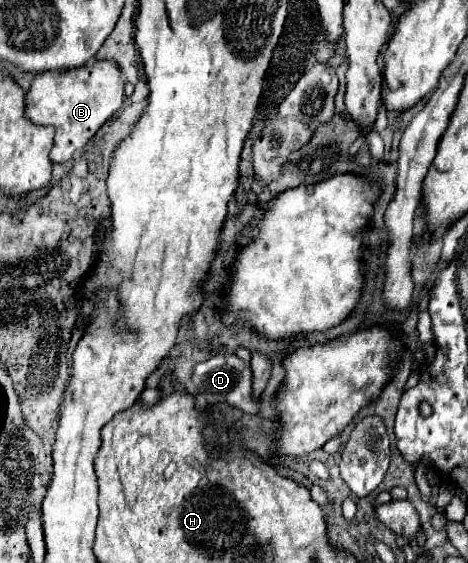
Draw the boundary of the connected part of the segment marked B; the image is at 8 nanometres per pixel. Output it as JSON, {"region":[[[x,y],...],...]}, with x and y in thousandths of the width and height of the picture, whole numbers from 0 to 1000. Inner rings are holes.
{"region":[[[205,105],[197,115],[158,119],[145,126],[98,126],[73,137],[56,169],[56,204],[85,222],[115,222],[120,243],[107,268],[111,290],[141,290],[175,265],[201,236],[231,215],[265,183],[261,126],[244,108]]]}

